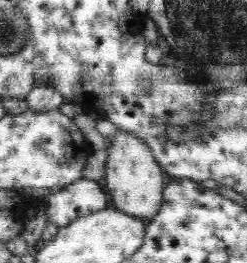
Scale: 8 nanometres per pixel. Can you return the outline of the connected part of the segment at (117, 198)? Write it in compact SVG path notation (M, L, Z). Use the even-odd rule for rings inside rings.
M117 130L110 140L102 182L105 192L111 193L110 205L115 205L117 211L127 213L129 217L141 219L141 222L151 222L163 206L164 183L168 177L154 159L151 148L137 135Z

